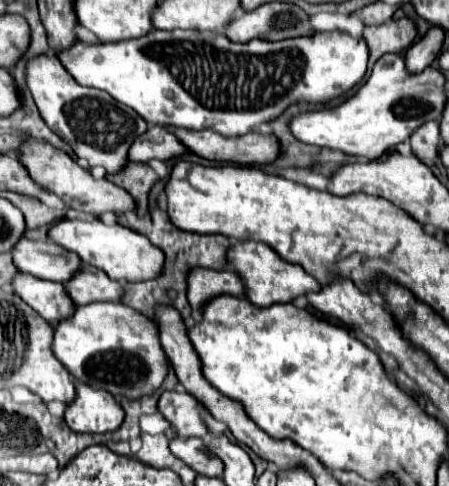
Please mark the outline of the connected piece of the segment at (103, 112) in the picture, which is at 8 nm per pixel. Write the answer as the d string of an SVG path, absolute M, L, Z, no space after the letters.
M54 53L38 55L26 63L26 87L34 97L34 103L44 123L64 139L80 159L86 159L90 167L102 165L108 173L116 173L128 163L128 147L142 135L148 125L130 107L112 99L106 91L80 87L72 75L62 67Z

